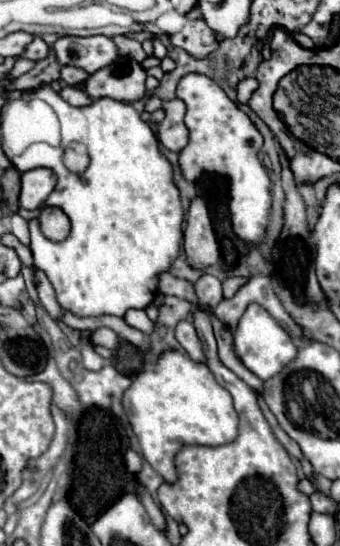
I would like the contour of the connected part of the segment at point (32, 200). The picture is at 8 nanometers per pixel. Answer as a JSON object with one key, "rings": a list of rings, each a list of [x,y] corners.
{"rings":[[[34,168],[22,174],[20,206],[26,210],[42,208],[56,186],[56,174],[50,168]]]}

